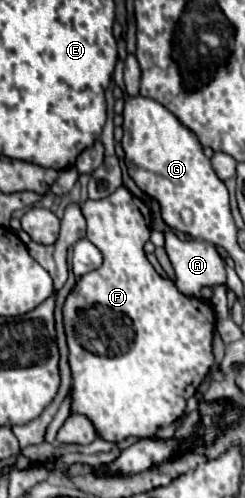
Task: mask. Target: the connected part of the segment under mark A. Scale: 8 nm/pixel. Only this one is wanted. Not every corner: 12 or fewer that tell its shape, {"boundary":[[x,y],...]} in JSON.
{"boundary":[[164,234],[174,286],[200,298],[226,282],[214,244]]}

